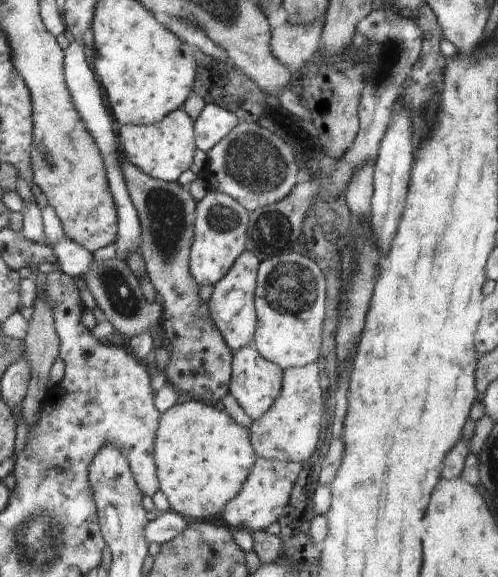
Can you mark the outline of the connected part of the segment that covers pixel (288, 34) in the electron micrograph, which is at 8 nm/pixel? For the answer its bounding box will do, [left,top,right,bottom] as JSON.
[271,16,324,82]

